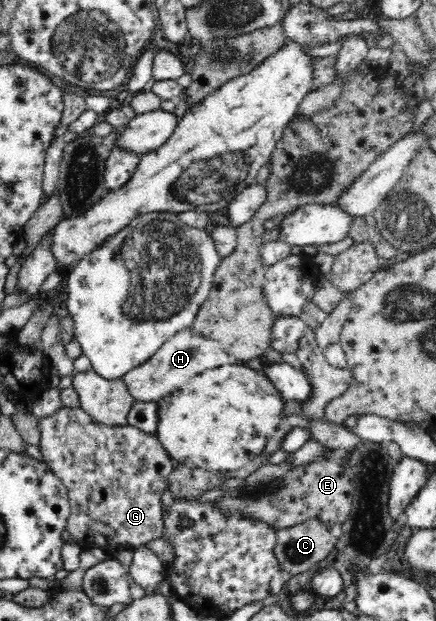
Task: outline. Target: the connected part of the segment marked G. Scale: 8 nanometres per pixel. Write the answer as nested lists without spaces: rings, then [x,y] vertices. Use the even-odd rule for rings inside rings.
[[[64,406],[54,415],[41,418],[40,429],[40,451],[55,477],[65,486],[71,505],[66,529],[82,549],[100,547],[104,550],[108,545],[120,545],[127,552],[162,537],[162,491],[177,464],[156,435],[128,424],[109,426],[98,423],[81,406]]]

